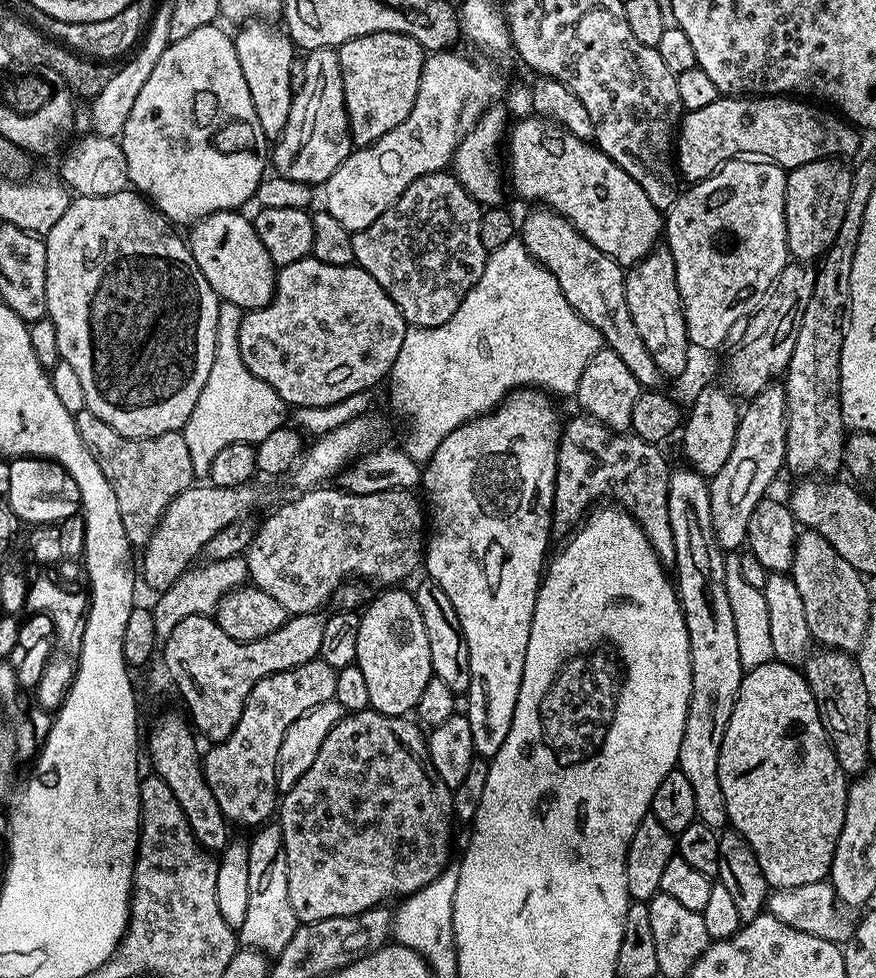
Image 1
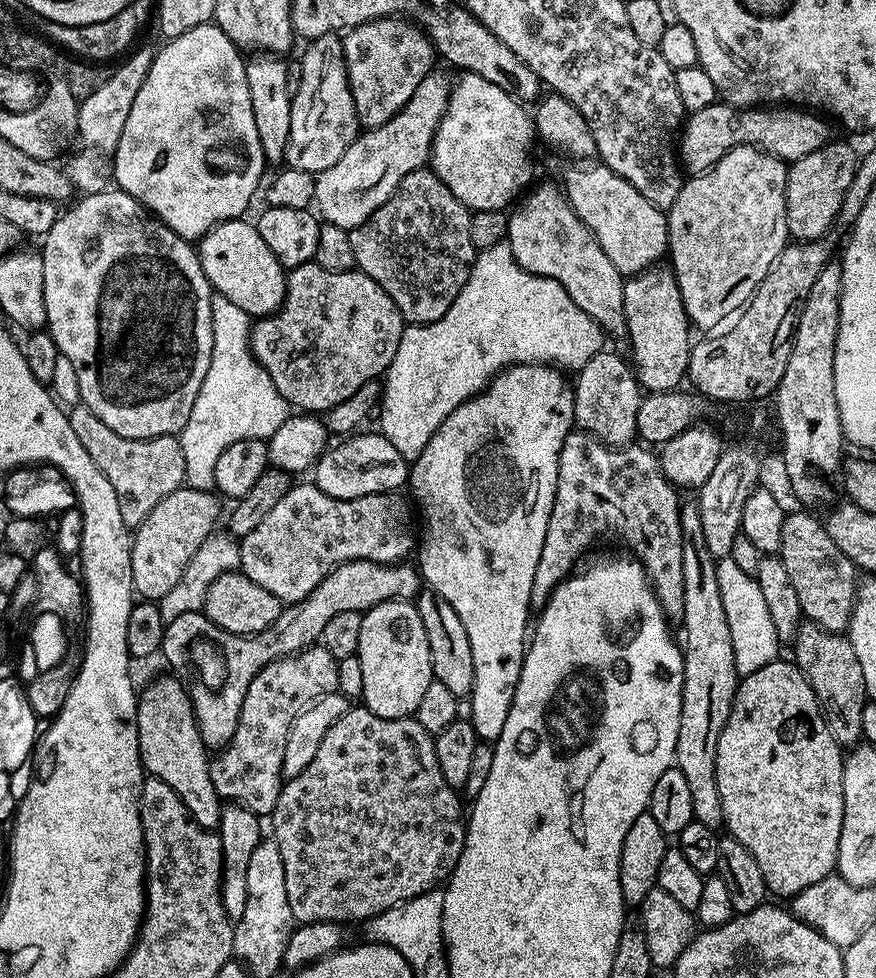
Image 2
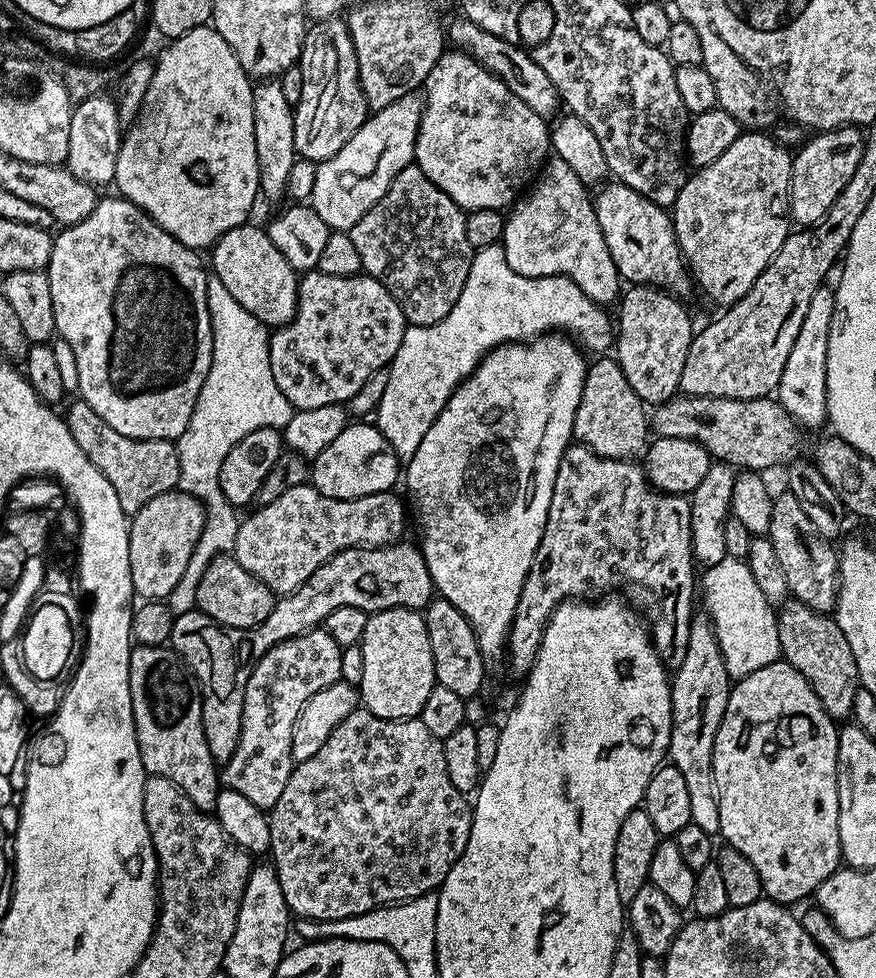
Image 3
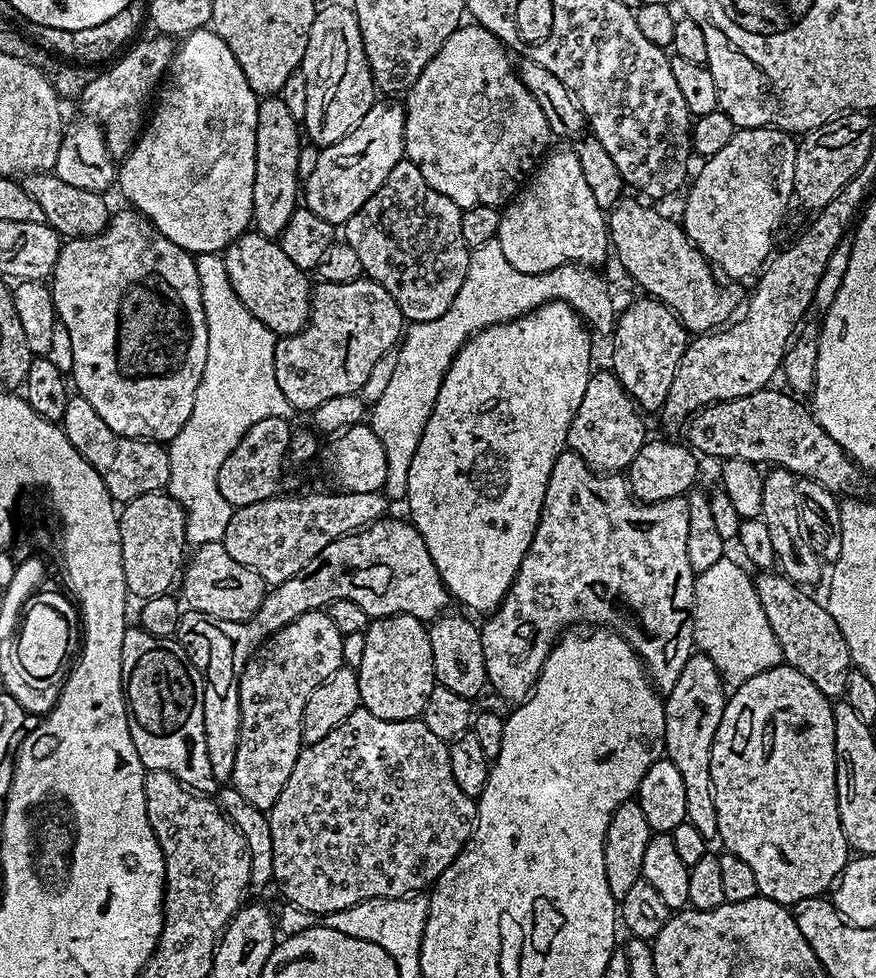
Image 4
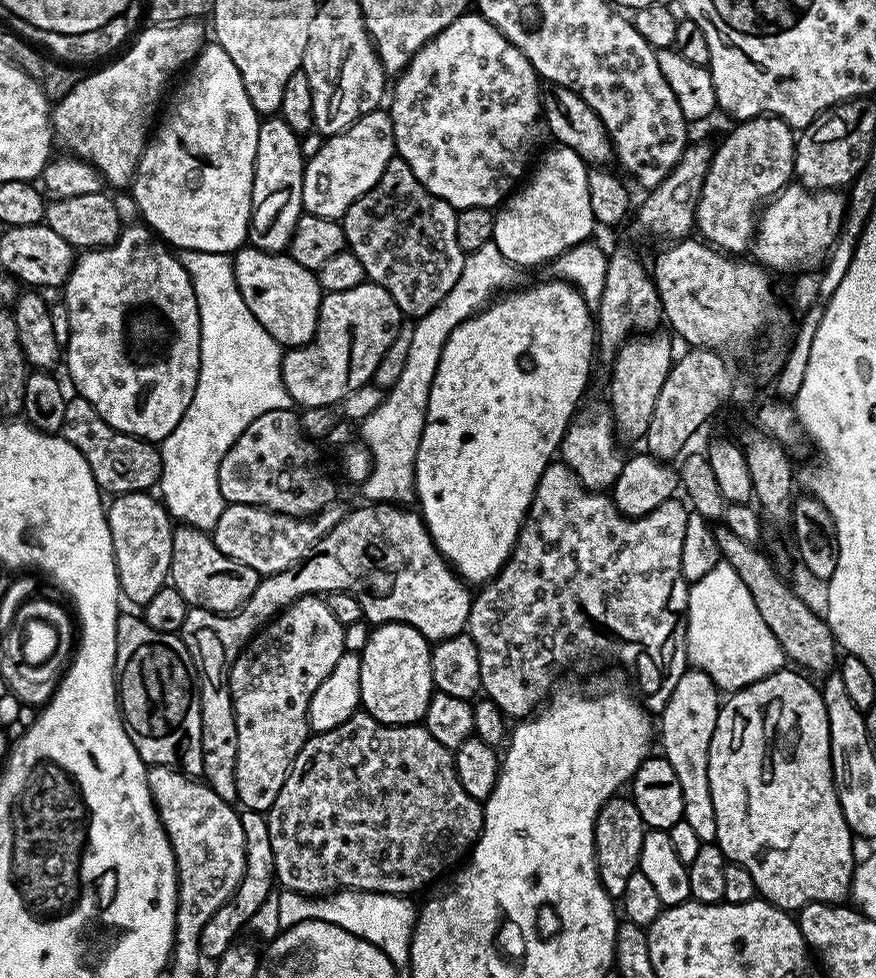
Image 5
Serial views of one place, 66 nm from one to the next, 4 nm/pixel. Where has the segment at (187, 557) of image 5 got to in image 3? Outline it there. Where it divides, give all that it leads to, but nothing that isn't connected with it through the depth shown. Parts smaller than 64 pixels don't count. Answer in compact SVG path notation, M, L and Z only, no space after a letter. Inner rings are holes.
M225 554L215 556L210 566L206 566L198 582L196 608L225 628L253 628L270 618L270 610L274 610L277 599L277 593L269 590L258 578L254 578L250 570L239 564L235 555Z

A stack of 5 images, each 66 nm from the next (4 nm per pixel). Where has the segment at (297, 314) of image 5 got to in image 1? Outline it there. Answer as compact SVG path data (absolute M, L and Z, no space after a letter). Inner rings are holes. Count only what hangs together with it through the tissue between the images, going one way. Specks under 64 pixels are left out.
M233 210L203 216L191 225L189 232L192 233L187 233L186 239L194 262L198 262L198 270L202 270L206 282L210 282L221 301L241 310L251 310L271 302L278 268L272 263L270 254L266 254L266 246L262 246L262 238L258 238L255 223L249 217L247 220L244 214Z

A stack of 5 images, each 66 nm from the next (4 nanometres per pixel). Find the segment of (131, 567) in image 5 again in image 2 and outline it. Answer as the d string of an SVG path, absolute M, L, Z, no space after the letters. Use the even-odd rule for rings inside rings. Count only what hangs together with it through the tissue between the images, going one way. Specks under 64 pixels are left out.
M187 486L174 490L150 510L132 536L132 586L137 597L159 602L182 578L182 570L194 558L198 546L217 531L221 497L215 491L203 492Z

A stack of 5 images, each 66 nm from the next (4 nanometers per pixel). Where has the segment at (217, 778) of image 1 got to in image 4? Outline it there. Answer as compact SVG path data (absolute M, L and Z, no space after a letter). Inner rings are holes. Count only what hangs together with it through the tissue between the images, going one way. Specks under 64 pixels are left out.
M327 611L308 612L295 619L294 622L282 626L282 630L278 630L272 637L265 640L260 649L246 662L240 675L240 737L238 738L238 754L234 754L234 770L230 784L231 787L238 790L238 794L242 794L242 798L246 798L246 802L250 802L250 806L258 806L267 810L274 806L274 802L278 802L278 794L282 794L282 786L286 786L286 778L290 778L290 770L294 770L294 762L298 762L298 754L304 744L302 714L306 710L306 702L309 700L310 694L314 694L314 690L318 690L318 686L322 686L322 682L326 682L326 678L330 678L330 674L334 674L334 670L345 667L344 644L346 644L345 637L341 636L338 626L334 626Z

